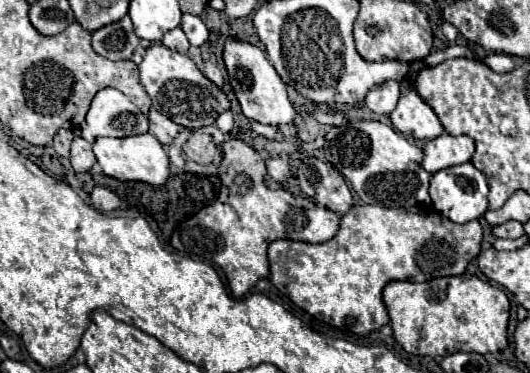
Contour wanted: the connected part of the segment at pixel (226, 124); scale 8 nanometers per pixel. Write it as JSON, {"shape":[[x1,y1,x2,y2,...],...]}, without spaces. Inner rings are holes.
{"shape":[[226,111,218,115,216,125,223,133,229,133,234,125,234,119,231,111]]}

